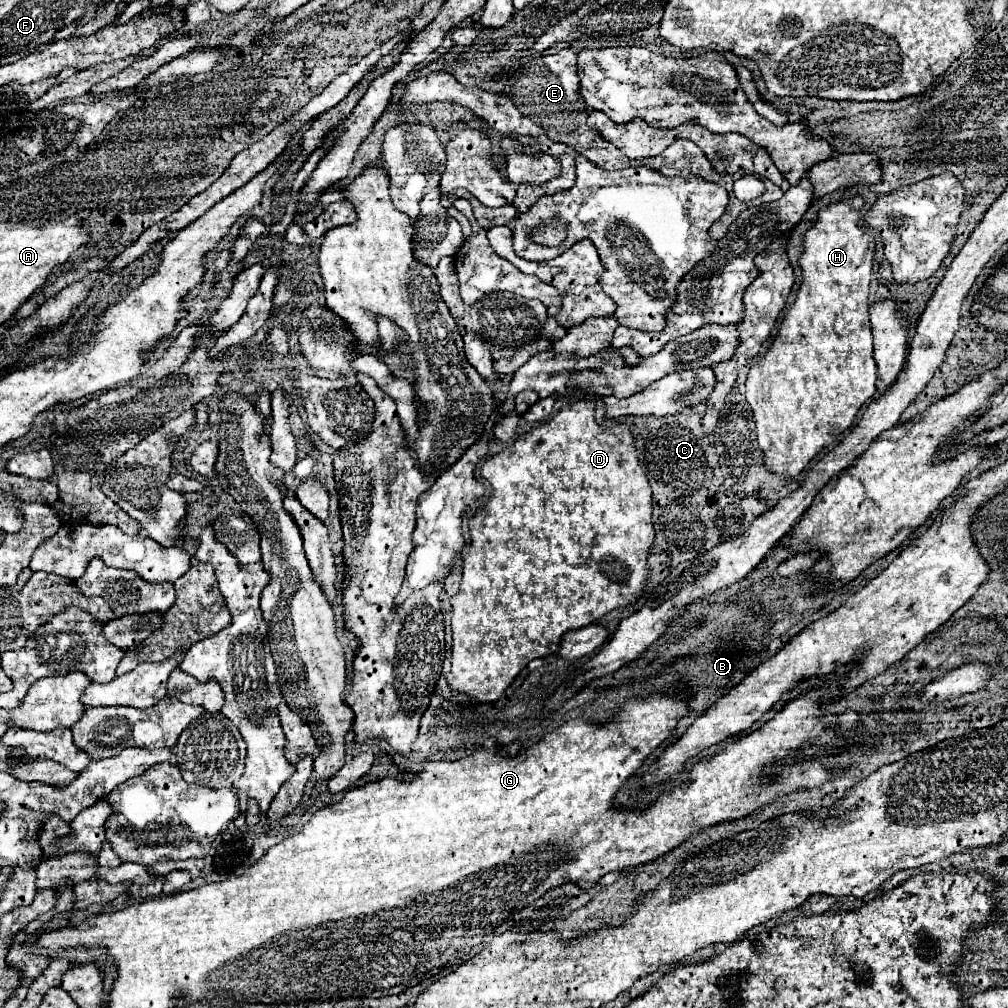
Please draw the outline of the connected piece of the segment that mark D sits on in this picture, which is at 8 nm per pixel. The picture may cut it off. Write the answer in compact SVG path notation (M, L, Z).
M583 400L565 406L561 412L551 416L545 424L533 428L515 438L511 446L501 450L499 454L491 456L481 466L481 476L493 486L491 500L483 504L471 518L469 518L469 532L471 532L471 548L463 552L463 578L459 592L451 596L451 628L453 628L453 656L451 656L451 672L447 676L453 690L465 692L467 696L477 698L479 702L495 702L505 688L513 682L513 678L533 660L547 654L555 654L561 644L561 636L569 630L583 628L593 624L597 618L607 614L613 608L627 606L635 602L649 576L647 568L647 554L655 538L655 530L651 524L651 488L647 476L643 474L633 436L627 424L619 426L599 426L595 422L595 402Z

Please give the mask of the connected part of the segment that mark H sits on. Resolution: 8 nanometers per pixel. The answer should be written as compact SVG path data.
M853 196L833 202L817 214L815 224L803 238L803 254L799 258L803 282L795 304L779 324L777 336L767 354L751 366L745 382L747 402L751 404L757 424L757 442L763 450L765 466L775 474L797 478L809 460L835 442L839 434L853 424L859 408L877 394L877 368L873 362L869 326L869 278L875 234L861 224L859 214L863 206L865 198Z

